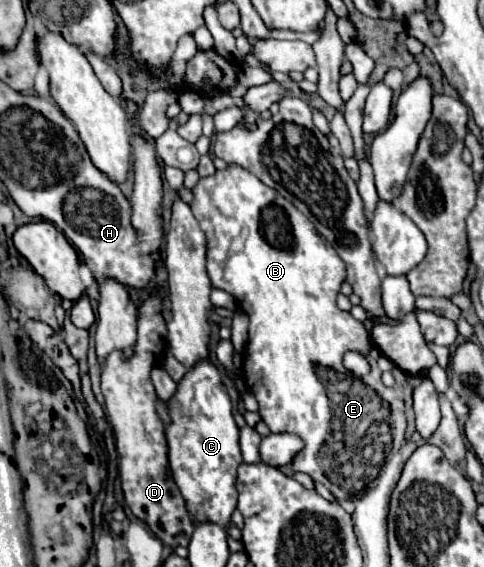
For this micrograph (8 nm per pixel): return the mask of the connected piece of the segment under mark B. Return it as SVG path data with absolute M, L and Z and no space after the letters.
M231 163L225 169L215 171L215 175L199 179L191 193L191 211L207 235L207 273L211 277L211 283L213 287L233 295L239 303L239 309L249 317L249 341L245 347L243 377L247 387L259 401L259 413L273 433L295 433L305 441L305 449L295 455L291 467L331 487L317 459L333 417L325 387L313 371L317 363L347 373L347 369L343 367L345 351L365 349L371 373L363 375L363 383L373 387L377 395L381 395L381 399L389 403L391 415L405 415L399 391L389 389L381 383L381 371L377 367L377 361L369 357L371 339L367 329L361 321L353 319L351 313L341 311L335 303L339 287L345 281L345 263L341 261L337 251L333 251L329 243L321 239L313 223L305 215L301 215L301 211L297 211L297 207L293 207L275 189L263 185L253 173L245 171L239 165Z

